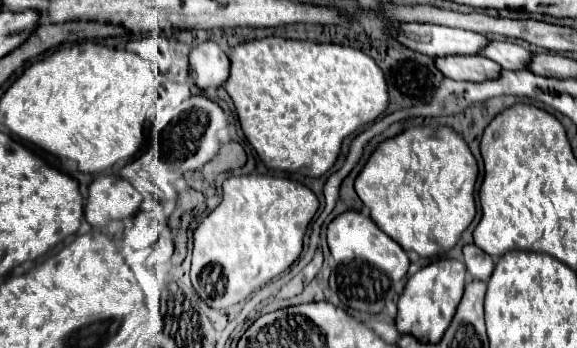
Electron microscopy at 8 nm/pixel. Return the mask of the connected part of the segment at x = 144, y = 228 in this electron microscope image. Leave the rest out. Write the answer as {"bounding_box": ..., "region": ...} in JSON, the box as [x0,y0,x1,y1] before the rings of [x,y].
{"bounding_box":[121,203,167,249],"region":[[[157,203],[151,211],[137,211],[133,217],[133,227],[127,229],[121,237],[121,243],[131,249],[145,249],[151,247],[157,235],[167,227],[167,217]]]}

